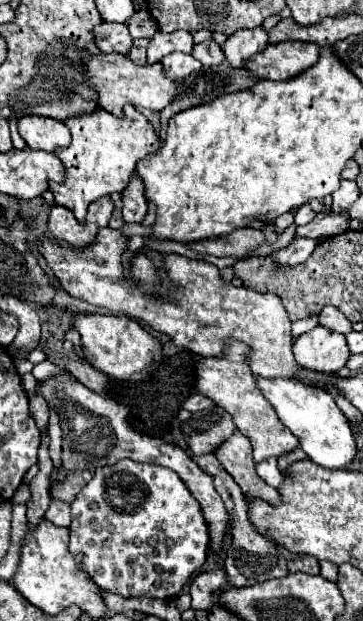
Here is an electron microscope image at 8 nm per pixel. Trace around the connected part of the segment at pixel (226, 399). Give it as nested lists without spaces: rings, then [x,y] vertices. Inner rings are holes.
[[[226,341],[226,351],[222,357],[210,357],[200,359],[196,365],[196,391],[210,397],[216,405],[224,407],[232,417],[240,433],[244,433],[254,447],[254,463],[266,461],[266,457],[282,457],[292,449],[298,449],[298,437],[290,433],[282,421],[278,421],[278,415],[274,413],[274,407],[266,397],[262,397],[262,391],[258,389],[256,375],[250,369],[250,347],[244,347],[240,341]]]

